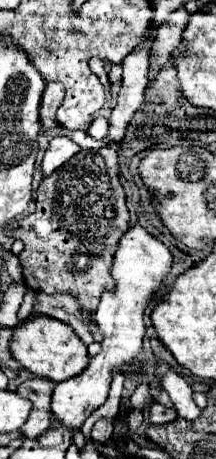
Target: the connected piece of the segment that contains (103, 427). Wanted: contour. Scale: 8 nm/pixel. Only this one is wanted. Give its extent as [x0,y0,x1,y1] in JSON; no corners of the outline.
[91,419,113,443]

